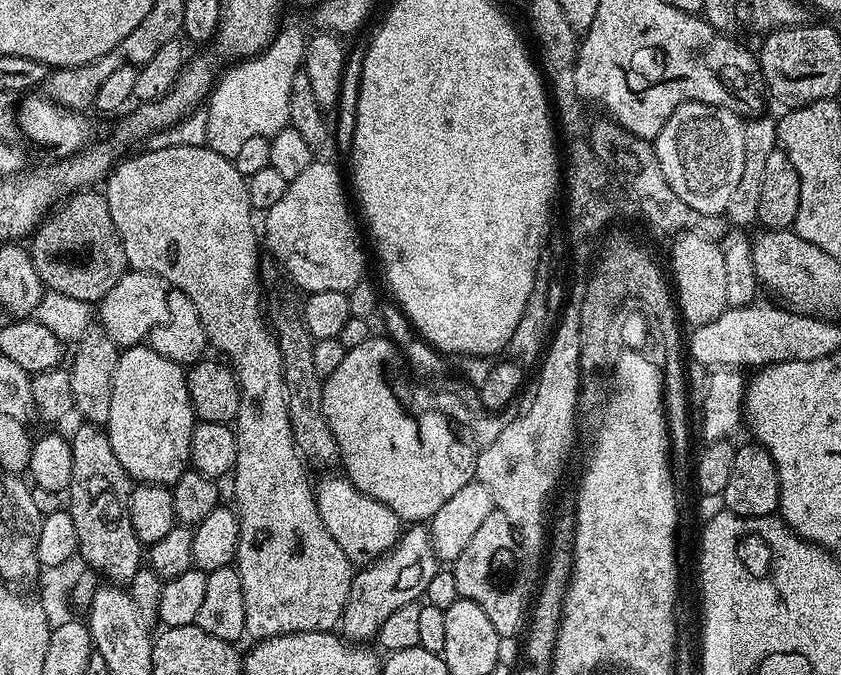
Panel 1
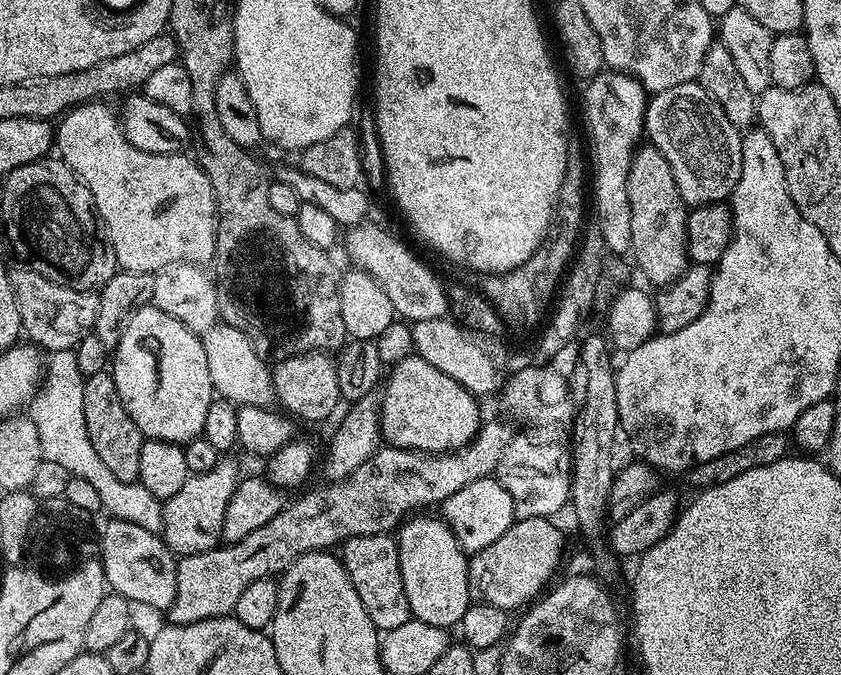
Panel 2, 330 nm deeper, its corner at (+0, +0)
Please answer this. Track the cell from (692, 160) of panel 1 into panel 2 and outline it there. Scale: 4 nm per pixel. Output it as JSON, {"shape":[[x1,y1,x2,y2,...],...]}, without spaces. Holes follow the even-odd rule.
{"shape":[[698,82,655,93,644,112,647,139,670,162,678,194,685,205,719,204,732,195,742,174,742,132,726,118,726,110]]}

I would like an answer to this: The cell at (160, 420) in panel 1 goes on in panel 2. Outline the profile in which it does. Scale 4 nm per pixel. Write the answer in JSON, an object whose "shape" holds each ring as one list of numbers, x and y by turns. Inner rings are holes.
{"shape":[[154,306,138,309,128,319,122,338,116,343,114,355,110,360,110,371,122,406,126,406,130,418,134,418,134,426,138,426,145,438,165,440,183,446,191,440,203,437,206,410,210,410,210,402,214,398,210,366,206,366,203,339,186,326,182,326,178,318,170,318,170,314]]}

